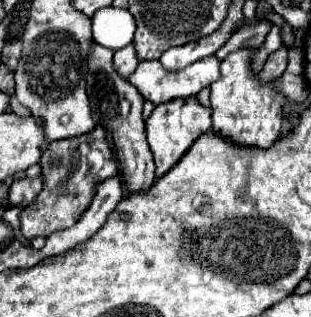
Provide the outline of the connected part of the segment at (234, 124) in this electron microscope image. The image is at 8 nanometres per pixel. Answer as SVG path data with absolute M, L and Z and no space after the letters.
M257 49L233 51L221 63L221 79L211 85L211 109L213 109L213 133L241 147L271 147L281 137L283 103L285 97L273 91L273 83L259 83L251 73L249 55Z

